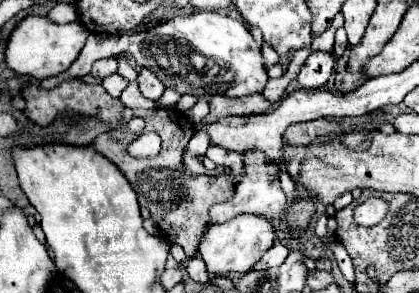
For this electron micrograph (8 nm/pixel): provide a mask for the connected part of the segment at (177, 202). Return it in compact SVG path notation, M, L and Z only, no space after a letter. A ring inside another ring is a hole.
M156 107L150 111L144 109L140 113L140 117L146 121L144 131L154 131L160 135L162 151L156 157L146 157L146 159L130 157L126 151L130 137L124 133L124 125L130 121L130 117L134 117L134 111L124 109L122 125L118 129L112 129L112 131L96 137L92 147L98 153L102 153L104 157L108 157L126 175L126 179L130 181L132 189L138 195L140 207L146 207L150 211L150 217L154 219L154 223L160 227L160 235L168 243L180 245L188 257L194 257L198 251L198 239L210 221L208 209L216 203L224 203L224 201L232 199L232 193L236 189L234 173L228 171L228 173L220 173L216 177L186 173L184 163L182 163L182 155L184 155L184 149L188 145L188 137L194 135L194 125L188 121L188 117L184 113L180 113L176 109ZM118 141L120 141L120 145L116 147ZM122 141L126 141L126 145L122 145Z

